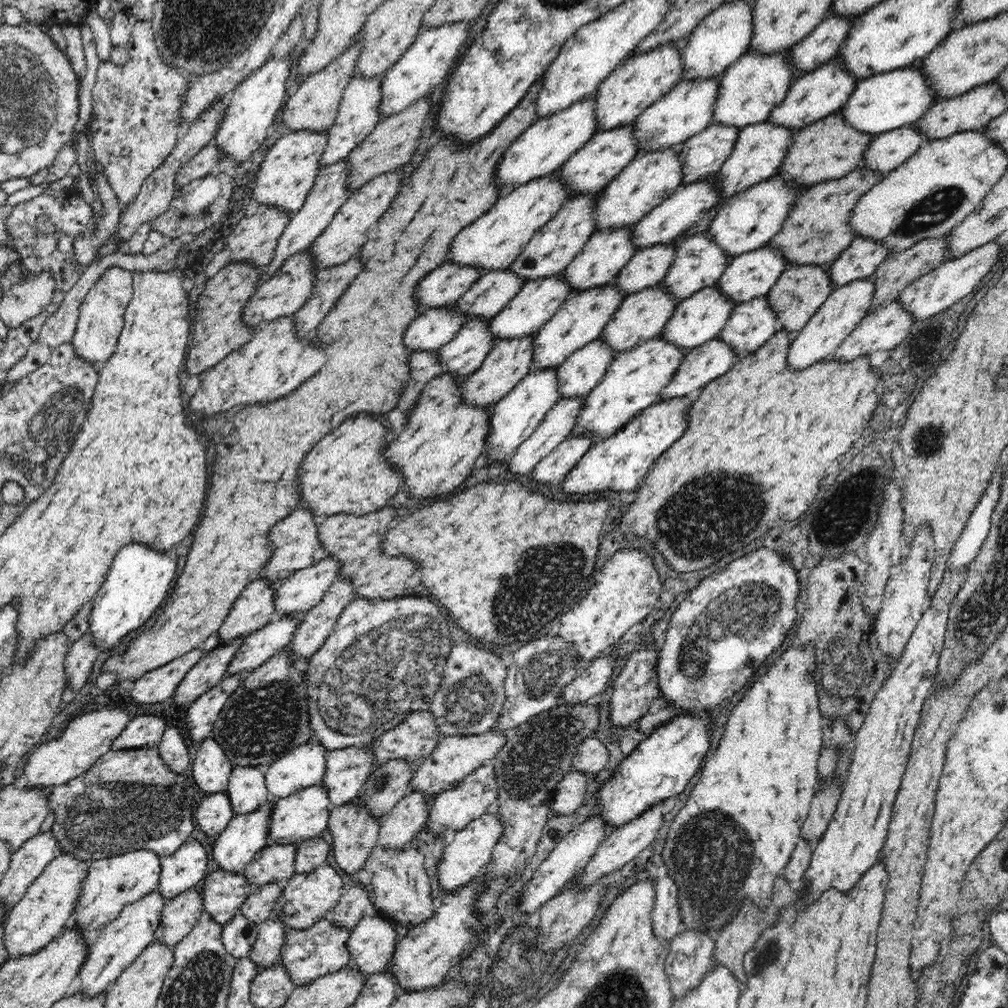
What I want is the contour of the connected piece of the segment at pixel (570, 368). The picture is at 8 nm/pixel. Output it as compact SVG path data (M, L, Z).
M598 337L574 351L559 366L560 391L563 398L588 396L608 373L617 358L610 343Z

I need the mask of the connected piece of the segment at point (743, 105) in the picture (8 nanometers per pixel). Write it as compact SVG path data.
M790 49L778 53L756 53L748 51L720 76L720 94L714 108L714 121L736 127L764 122L770 112L782 104L797 80L796 63L790 57Z

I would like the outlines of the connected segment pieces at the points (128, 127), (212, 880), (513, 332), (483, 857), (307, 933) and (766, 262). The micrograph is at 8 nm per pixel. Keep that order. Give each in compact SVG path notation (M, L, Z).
M137 21L134 24L132 29L132 34L130 34L128 42L125 46L126 52L128 53L128 60L123 64L117 64L112 61L110 57L107 59L102 59L99 62L99 67L97 70L97 78L95 81L94 90L92 90L92 100L93 100L93 116L91 117L91 122L88 126L86 133L88 133L91 140L91 151L95 153L95 159L102 162L104 165L104 171L106 171L106 177L110 181L110 187L116 192L119 196L119 202L127 203L133 201L138 194L142 185L144 184L146 178L150 176L150 173L153 173L156 168L158 168L171 152L176 148L178 140L180 139L184 128L182 127L182 108L186 106L186 96L190 92L190 83L188 83L188 76L182 72L176 71L173 68L170 68L167 64L162 62L161 56L158 54L156 45L154 44L152 24L150 21Z
M224 868L211 872L202 882L205 913L223 925L238 914L254 887L246 878Z
M563 272L537 279L528 279L522 290L508 302L506 308L503 308L491 319L490 329L492 329L494 337L499 339L520 338L530 333L536 333L574 293L575 290L572 289L572 285L568 283Z
M484 813L476 820L469 822L464 828L458 830L454 842L450 846L446 846L444 861L439 868L439 882L442 892L449 893L473 879L482 877L482 868L492 861L494 848L501 842L503 834L504 821L498 817L498 814L494 815L493 813Z
M327 915L319 918L308 928L297 929L288 928L286 932L286 942L282 946L282 964L290 972L294 986L302 987L309 982L317 980L326 974L343 970L350 965L350 947L348 940L352 936L350 927L336 925Z
M770 244L764 245L753 251L732 257L716 286L718 289L722 289L726 295L730 295L734 299L734 303L740 304L757 296L768 295L770 288L778 282L778 278L782 276L787 267L786 257L780 249L776 249Z

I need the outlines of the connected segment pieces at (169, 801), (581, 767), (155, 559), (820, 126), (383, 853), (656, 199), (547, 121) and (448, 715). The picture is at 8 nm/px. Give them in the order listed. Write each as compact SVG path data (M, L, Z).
M144 747L141 749L111 750L104 754L104 756L101 756L94 766L91 766L80 776L74 777L72 780L66 782L66 784L51 788L49 808L55 810L55 822L52 826L52 831L54 831L55 838L59 842L59 851L74 854L77 858L84 860L93 861L106 859L136 850L154 850L154 853L163 858L170 857L172 854L175 854L186 841L191 839L191 836L194 836L194 830L196 830L196 828L194 828L194 815L198 812L198 804L202 804L203 794L205 794L205 792L202 792L202 789L194 784L194 779L191 775L176 773L176 771L172 771L172 767L166 765L166 761L162 759L158 748Z
M592 736L586 738L578 746L578 752L574 756L572 766L574 770L582 771L582 773L596 774L608 764L608 760L610 760L608 747L596 736Z
M140 541L128 543L118 551L104 584L92 599L89 630L94 633L95 644L102 651L118 646L128 632L150 620L150 616L171 592L178 572L177 566L178 557L170 556L169 550L160 551Z
M834 111L796 131L794 142L790 144L784 165L778 173L802 186L812 186L828 179L842 178L865 165L864 156L866 150L870 148L873 137L872 133L852 127L852 123L846 121L842 111Z
M376 844L364 868L358 872L359 883L372 894L376 912L388 916L399 926L412 927L434 914L430 892L430 878L424 869L425 857L414 846L410 848L385 848Z
M660 147L655 151L640 152L634 159L605 186L596 210L596 230L634 226L682 184L684 169L679 147Z
M595 95L579 100L564 110L535 119L506 150L496 172L500 188L507 184L521 185L550 174L552 171L560 170L569 158L598 131Z
M458 642L446 664L446 672L430 704L442 736L468 736L486 732L498 722L506 700L504 680L508 667L498 652L474 642Z

